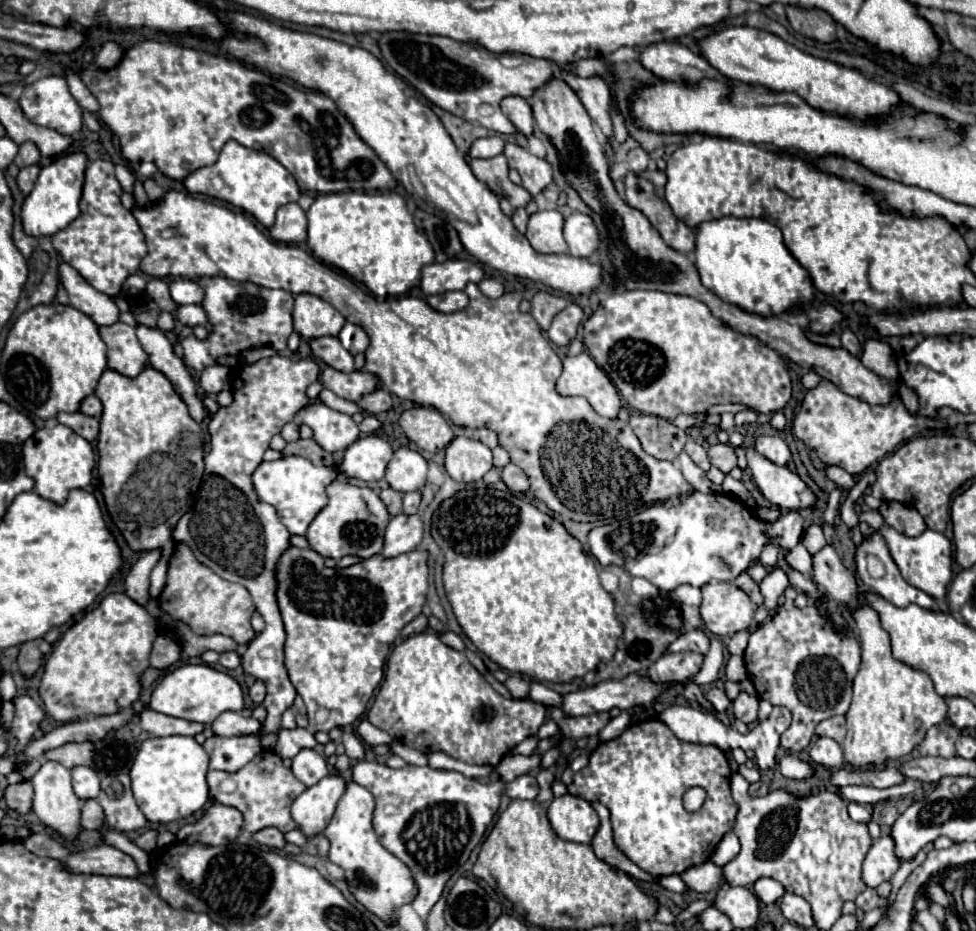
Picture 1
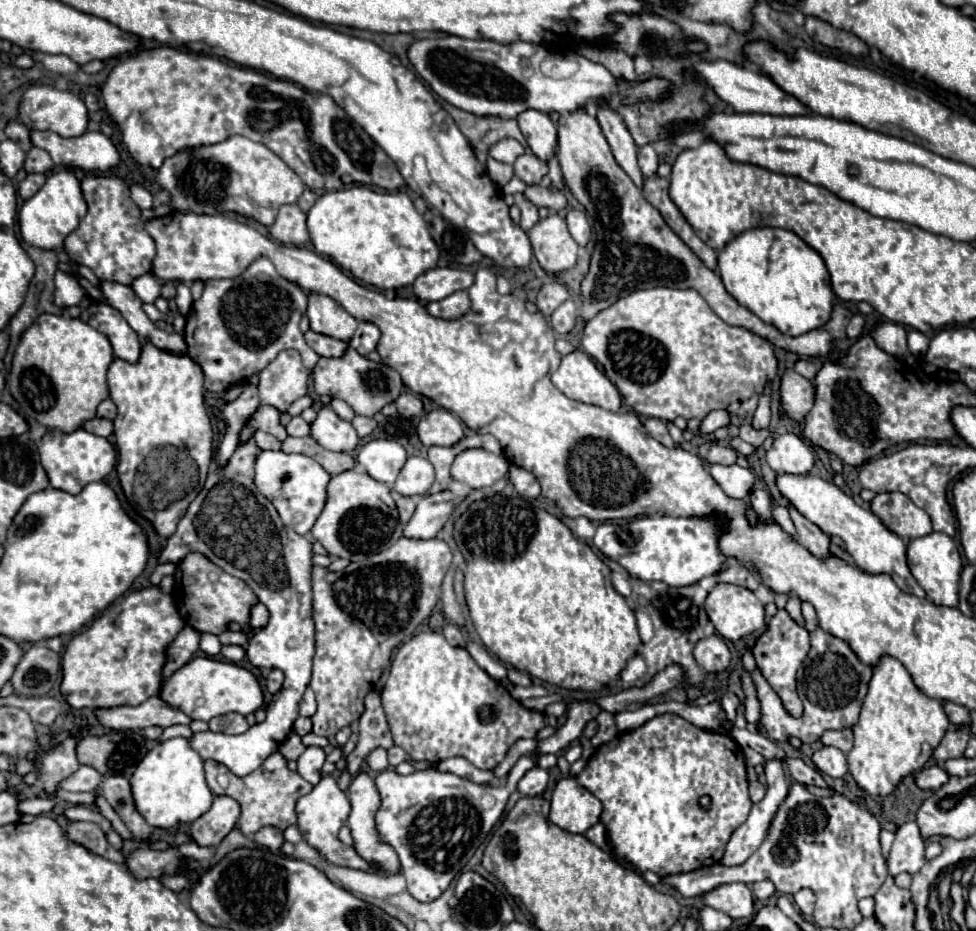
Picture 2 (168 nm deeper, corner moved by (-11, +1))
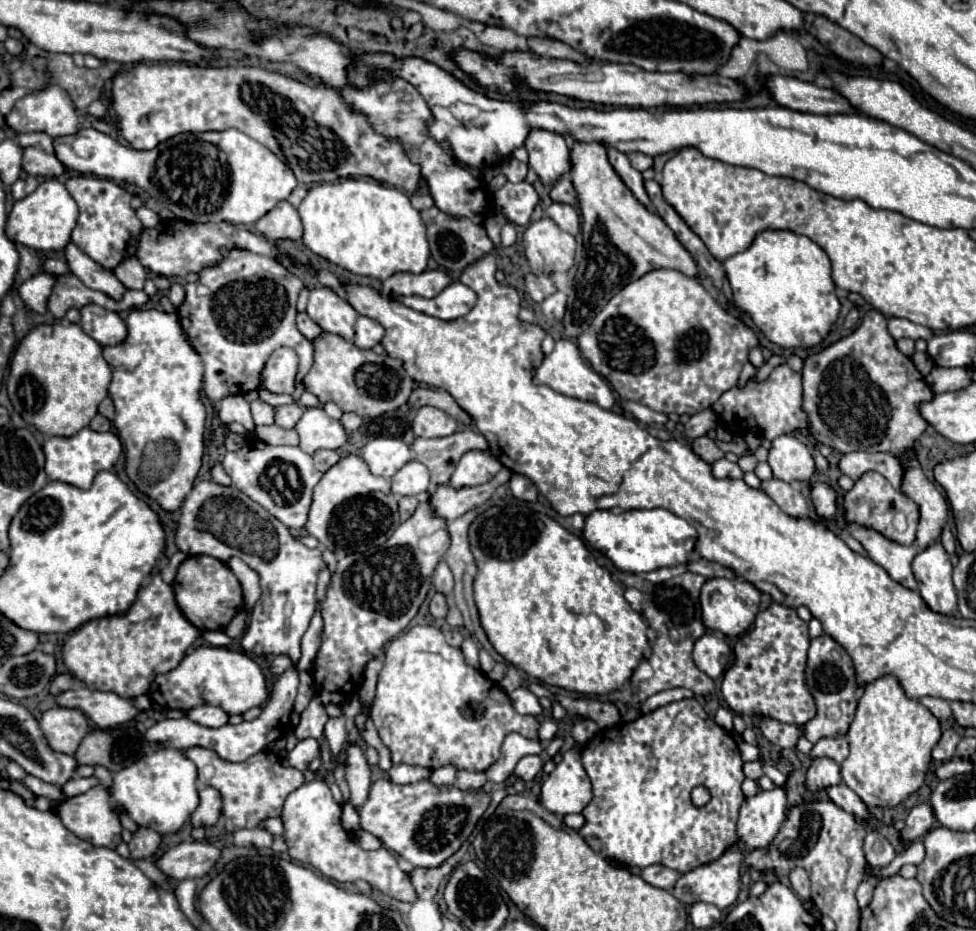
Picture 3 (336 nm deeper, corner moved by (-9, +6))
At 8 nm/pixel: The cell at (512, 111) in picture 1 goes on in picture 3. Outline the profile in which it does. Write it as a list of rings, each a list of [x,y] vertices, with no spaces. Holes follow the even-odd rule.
[[[529,131],[525,149],[529,151],[529,167],[545,185],[555,183],[557,177],[571,169],[569,147],[565,139],[561,135],[553,135],[553,131]]]

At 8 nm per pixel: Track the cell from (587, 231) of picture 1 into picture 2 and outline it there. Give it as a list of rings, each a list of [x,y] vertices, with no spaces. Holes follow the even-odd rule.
[[[569,210],[565,214],[565,222],[567,222],[567,228],[569,228],[573,240],[579,246],[585,246],[589,242],[589,238],[591,238],[591,226],[589,226],[587,214],[581,212],[581,210]]]

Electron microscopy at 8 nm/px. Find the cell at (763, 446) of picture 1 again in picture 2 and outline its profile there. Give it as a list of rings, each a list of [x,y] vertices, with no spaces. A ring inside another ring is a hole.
[[[783,434],[775,438],[767,452],[767,464],[777,474],[807,474],[813,468],[813,454],[809,446],[795,434]]]

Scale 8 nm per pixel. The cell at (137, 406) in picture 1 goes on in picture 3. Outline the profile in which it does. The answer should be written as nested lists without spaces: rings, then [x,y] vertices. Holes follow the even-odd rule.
[[[157,309],[131,311],[131,315],[127,317],[127,329],[129,329],[129,335],[121,345],[103,347],[103,357],[113,367],[113,381],[109,385],[109,397],[115,403],[113,425],[125,447],[127,477],[137,485],[141,493],[151,497],[163,511],[173,513],[181,507],[183,499],[191,491],[193,481],[201,469],[203,453],[205,453],[205,443],[203,443],[205,441],[205,405],[199,399],[203,361],[199,353],[189,345],[177,315],[169,315]],[[149,441],[159,443],[161,449],[143,453]]]

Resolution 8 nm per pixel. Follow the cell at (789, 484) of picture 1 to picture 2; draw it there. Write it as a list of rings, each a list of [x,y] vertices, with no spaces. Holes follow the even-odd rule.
[[[781,474],[781,476],[777,476],[777,488],[805,518],[809,518],[813,524],[817,524],[825,534],[829,534],[829,536],[835,534],[841,540],[845,540],[847,552],[853,556],[853,560],[859,568],[863,568],[869,574],[879,574],[879,572],[885,574],[887,572],[901,590],[911,592],[919,598],[925,598],[925,590],[917,584],[917,580],[909,572],[907,558],[905,558],[907,544],[899,536],[895,536],[891,530],[887,530],[883,526],[883,522],[873,512],[857,506],[853,502],[853,498],[847,496],[841,488],[837,488],[831,482],[825,482],[819,476],[811,476],[811,474],[805,474],[805,476]]]

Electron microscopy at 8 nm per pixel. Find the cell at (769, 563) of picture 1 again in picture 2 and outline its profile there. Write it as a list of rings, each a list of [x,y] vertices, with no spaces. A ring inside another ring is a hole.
[[[753,490],[749,494],[749,502],[761,520],[765,520],[765,522],[773,520],[771,518],[771,494],[769,494],[769,490]]]

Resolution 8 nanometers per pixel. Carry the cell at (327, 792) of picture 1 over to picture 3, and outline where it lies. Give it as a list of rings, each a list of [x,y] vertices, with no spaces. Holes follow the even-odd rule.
[[[313,779],[309,783],[303,783],[299,789],[295,789],[283,807],[283,825],[285,825],[285,839],[289,845],[289,855],[301,863],[309,863],[311,867],[319,869],[325,877],[335,879],[335,881],[357,881],[363,879],[367,881],[371,887],[377,887],[379,891],[383,891],[385,895],[393,897],[393,899],[401,899],[401,901],[417,901],[415,889],[409,881],[409,875],[403,873],[395,861],[395,855],[391,851],[387,851],[385,847],[377,849],[377,851],[365,851],[361,849],[357,843],[353,843],[353,839],[349,837],[349,833],[343,831],[341,827],[341,805],[333,799],[331,789],[327,787],[327,783],[323,779]]]

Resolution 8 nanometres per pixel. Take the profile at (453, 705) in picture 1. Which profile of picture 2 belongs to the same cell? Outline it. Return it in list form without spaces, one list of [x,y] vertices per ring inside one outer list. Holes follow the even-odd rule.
[[[435,630],[419,632],[409,642],[399,646],[391,662],[391,674],[381,692],[381,700],[393,736],[393,744],[403,748],[409,760],[415,762],[425,760],[437,764],[445,758],[461,756],[469,760],[475,768],[493,770],[519,738],[535,738],[537,732],[545,726],[541,712],[533,712],[521,706],[507,692],[505,686],[501,688],[499,682],[495,682],[485,670],[475,664],[475,660],[465,648],[449,646],[443,634]]]

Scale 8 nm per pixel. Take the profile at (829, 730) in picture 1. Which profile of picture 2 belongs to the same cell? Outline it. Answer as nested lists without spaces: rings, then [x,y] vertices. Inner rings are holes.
[[[845,728],[845,730],[831,730],[831,732],[825,732],[821,736],[821,742],[823,742],[823,746],[835,746],[841,752],[847,754],[853,748],[853,732],[849,728]]]

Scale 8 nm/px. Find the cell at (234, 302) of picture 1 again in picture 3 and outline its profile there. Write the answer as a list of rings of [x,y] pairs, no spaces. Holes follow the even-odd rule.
[[[233,249],[219,265],[209,267],[199,273],[197,283],[185,285],[185,301],[177,309],[179,323],[193,345],[193,349],[201,355],[203,365],[205,365],[205,375],[203,375],[203,391],[209,399],[219,401],[227,395],[245,395],[247,391],[259,389],[261,383],[261,369],[271,355],[273,349],[277,347],[293,347],[297,355],[301,357],[301,377],[297,377],[297,387],[301,387],[303,377],[313,365],[313,343],[305,339],[297,331],[297,295],[301,293],[303,281],[293,275],[283,263],[263,257],[251,251],[243,249]]]

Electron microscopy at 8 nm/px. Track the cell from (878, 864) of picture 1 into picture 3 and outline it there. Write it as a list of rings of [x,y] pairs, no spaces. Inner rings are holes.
[[[917,805],[917,807],[913,807],[911,813],[905,819],[905,827],[901,831],[899,843],[901,845],[909,845],[913,839],[923,837],[931,829],[933,821],[935,821],[935,817],[933,817],[933,811],[931,811],[929,805]]]

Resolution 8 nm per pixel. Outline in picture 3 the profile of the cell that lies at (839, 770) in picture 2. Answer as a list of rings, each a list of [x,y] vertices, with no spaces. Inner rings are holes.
[[[817,757],[813,759],[807,771],[807,787],[809,789],[825,789],[829,785],[841,783],[841,767],[833,763],[833,759]]]

